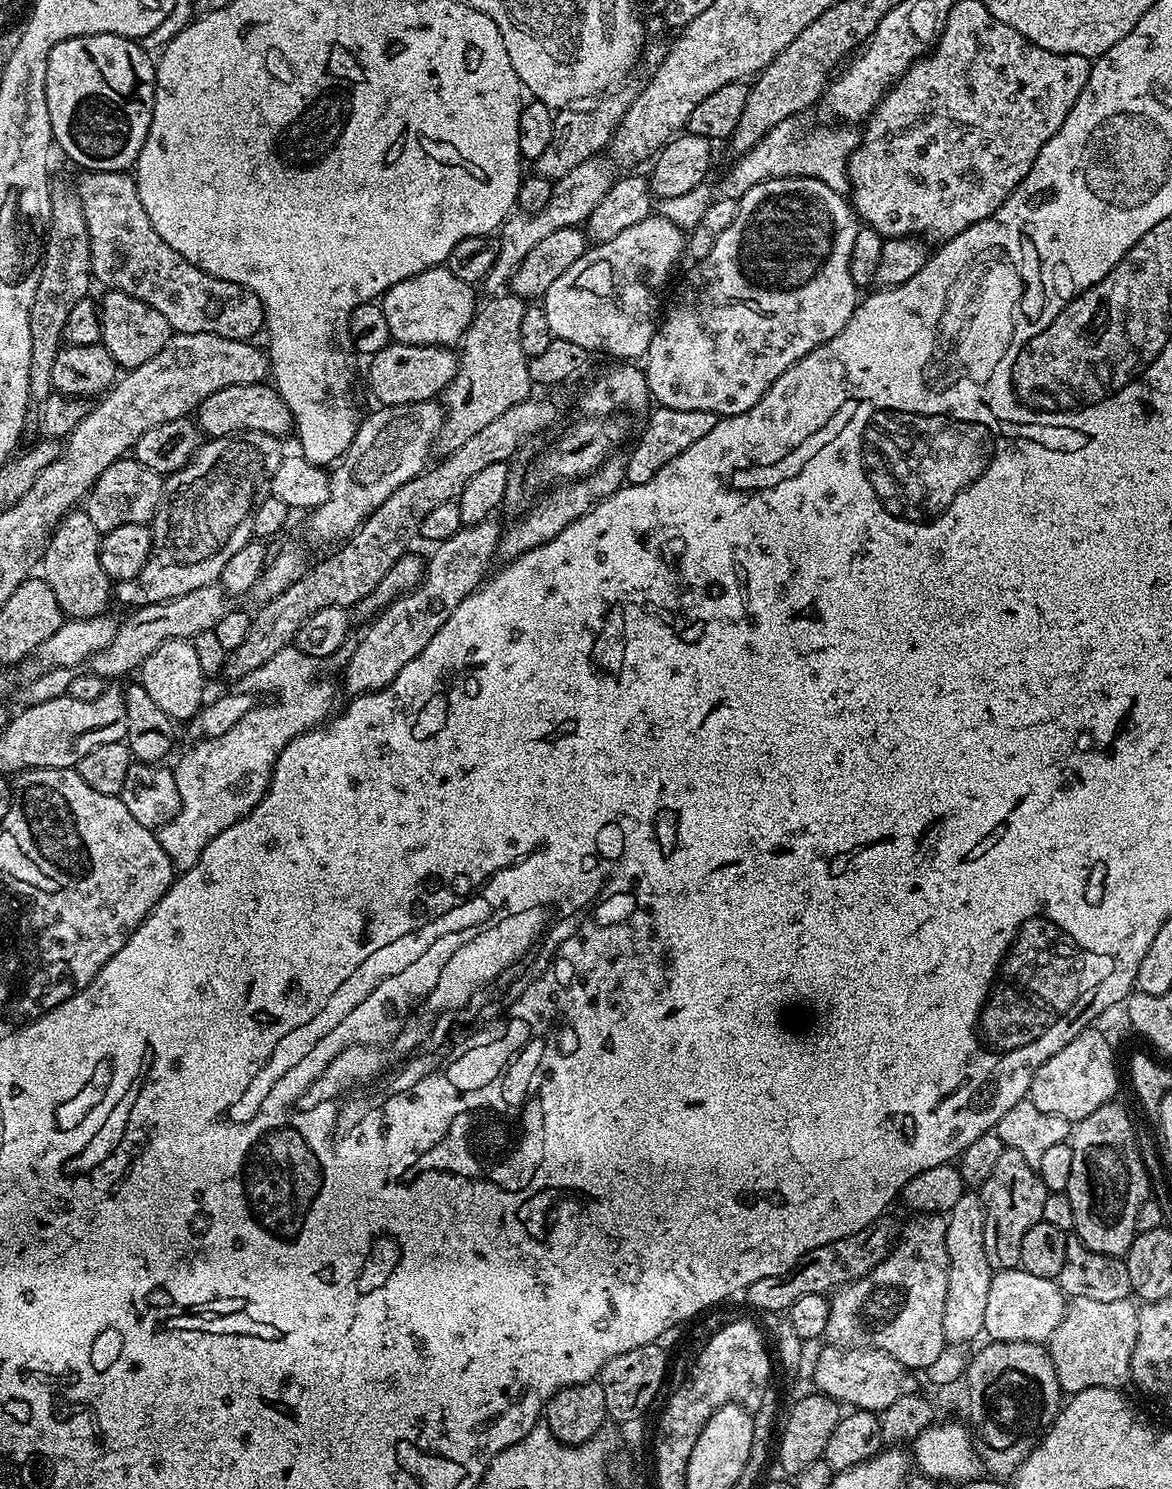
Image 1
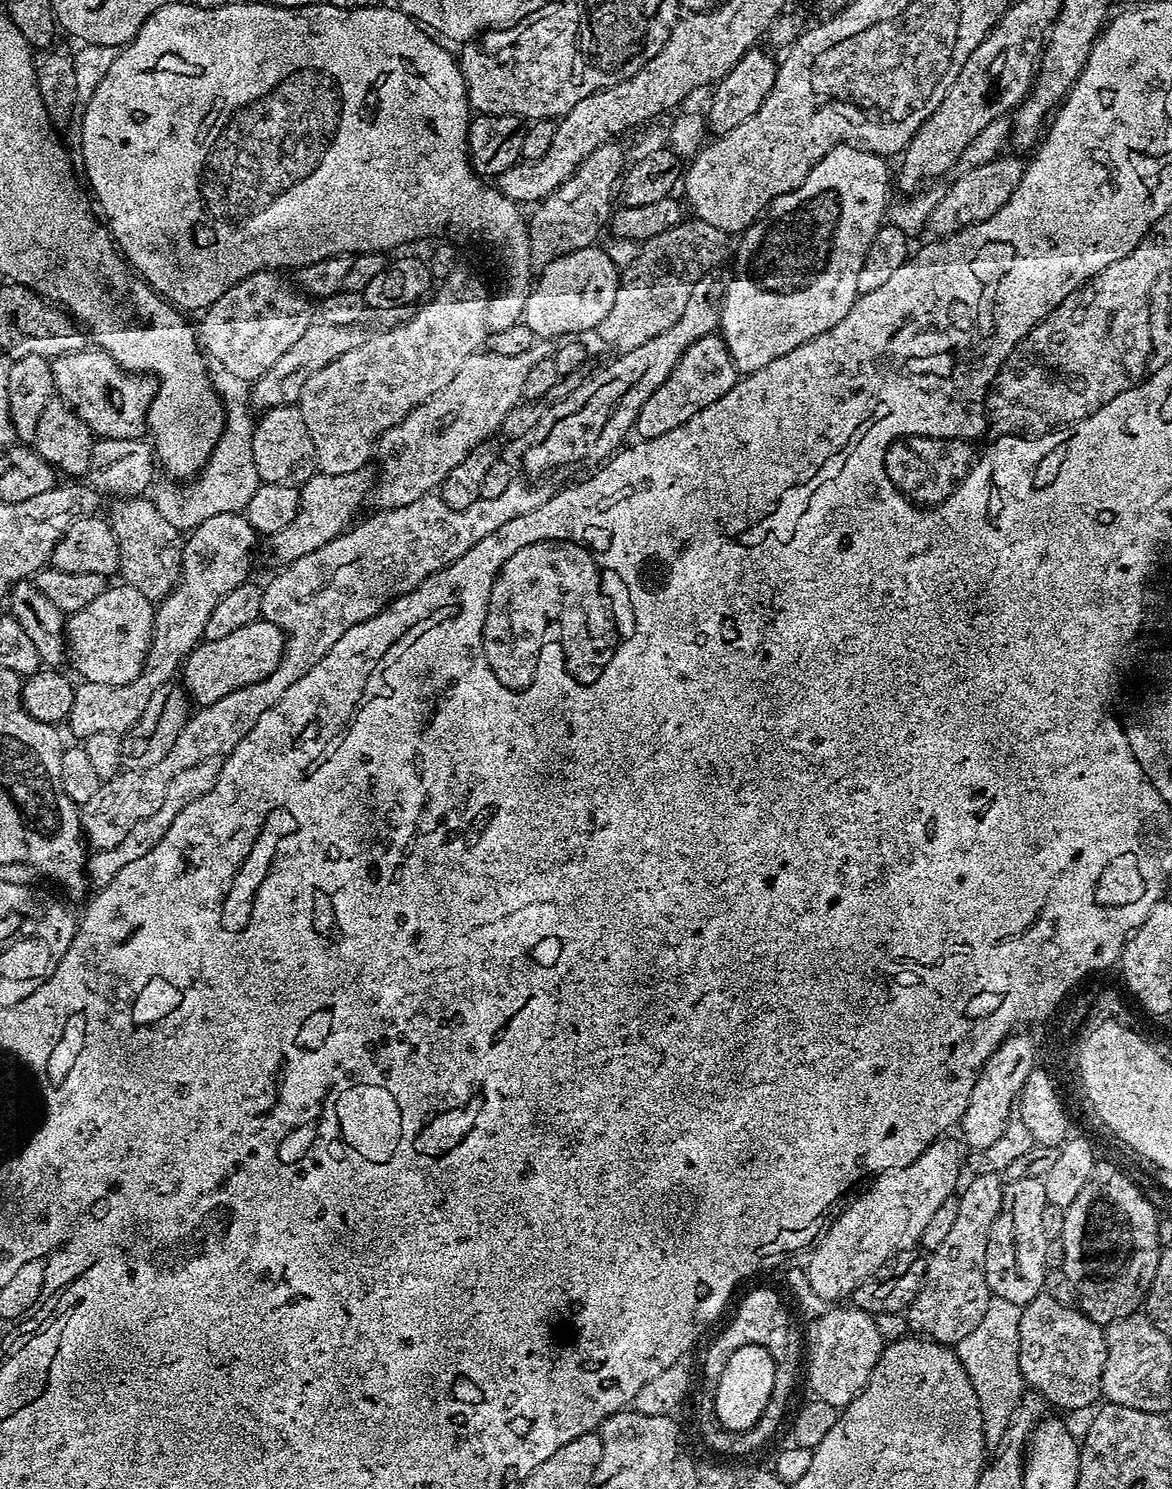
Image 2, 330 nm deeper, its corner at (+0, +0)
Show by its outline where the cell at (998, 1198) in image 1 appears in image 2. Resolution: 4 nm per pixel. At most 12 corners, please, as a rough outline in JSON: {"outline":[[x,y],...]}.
{"outline":[[1005,1184],[990,1235],[995,1299],[1029,1304],[1048,1273],[1046,1186]]}

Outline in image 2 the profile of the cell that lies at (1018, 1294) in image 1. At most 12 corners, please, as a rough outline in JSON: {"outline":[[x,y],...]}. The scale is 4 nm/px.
{"outline":[[1043,1294],[1020,1310],[1025,1385],[1051,1407],[1102,1396],[1104,1328]]}

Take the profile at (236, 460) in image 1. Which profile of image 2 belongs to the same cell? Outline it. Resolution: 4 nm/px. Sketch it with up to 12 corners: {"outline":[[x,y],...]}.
{"outline":[[313,322],[251,381],[260,410],[295,405],[302,386],[362,346],[360,324]]}

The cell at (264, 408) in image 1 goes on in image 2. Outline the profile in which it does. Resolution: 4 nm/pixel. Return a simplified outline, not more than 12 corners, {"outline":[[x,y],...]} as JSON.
{"outline":[[99,350],[55,357],[56,396],[97,437],[138,440],[156,377]]}

